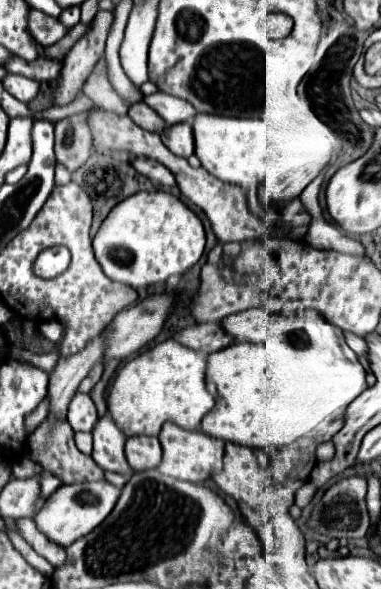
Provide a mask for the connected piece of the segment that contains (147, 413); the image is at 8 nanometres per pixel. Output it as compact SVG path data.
M174 340L160 342L118 370L106 398L108 412L126 436L158 436L164 422L174 422L184 430L196 430L204 414L214 406L214 398L208 394L204 378L204 352L190 350Z

